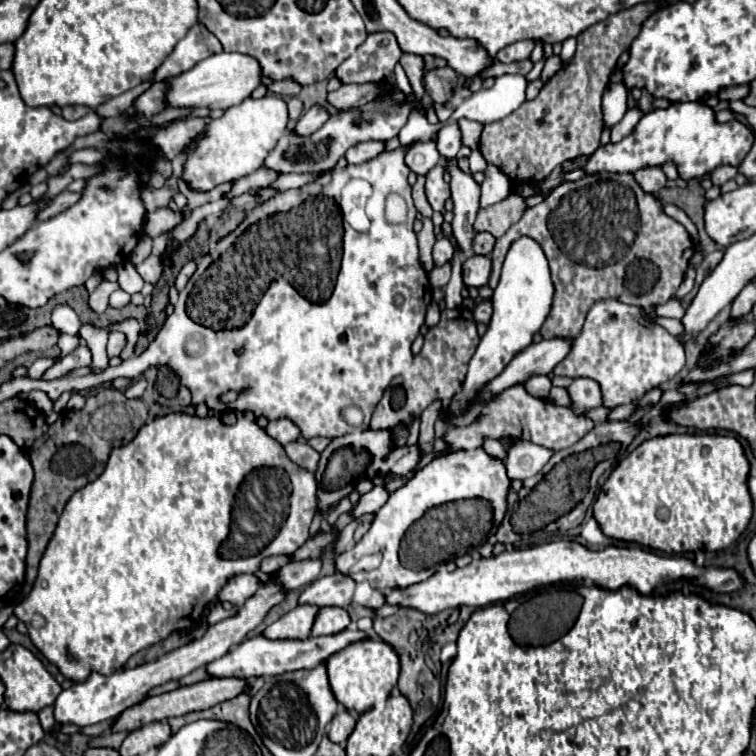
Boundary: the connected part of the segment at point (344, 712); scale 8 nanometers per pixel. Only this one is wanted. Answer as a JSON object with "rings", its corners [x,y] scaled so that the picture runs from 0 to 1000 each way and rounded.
{"rings":[[[450,935],[447,943],[442,946],[439,956],[437,956],[437,967],[434,967],[437,980],[455,983],[460,978],[460,972],[466,970],[468,959],[471,959],[471,951],[466,948],[466,943],[458,935]]]}

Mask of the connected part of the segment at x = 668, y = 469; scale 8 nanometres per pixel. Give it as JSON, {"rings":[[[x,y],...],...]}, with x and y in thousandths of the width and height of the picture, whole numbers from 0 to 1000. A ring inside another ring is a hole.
{"rings":[[[926,573],[926,575],[878,575],[844,589],[807,626],[788,665],[786,684],[804,710],[839,716],[852,724],[881,731],[952,729],[968,721],[989,697],[995,684],[995,657],[989,655],[992,612],[981,586],[968,575]]]}

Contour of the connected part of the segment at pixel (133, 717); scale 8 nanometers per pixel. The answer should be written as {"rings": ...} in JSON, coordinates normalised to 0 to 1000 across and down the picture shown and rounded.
{"rings":[[[275,898],[275,901],[265,901],[265,903],[257,903],[257,906],[249,906],[249,909],[235,909],[225,917],[214,917],[214,919],[204,919],[204,922],[193,922],[190,927],[164,938],[153,954],[148,956],[148,970],[156,970],[156,967],[177,967],[177,964],[185,964],[190,962],[193,956],[201,956],[201,954],[217,954],[222,948],[233,948],[233,946],[243,946],[243,943],[251,943],[251,940],[265,940],[265,938],[275,938],[275,935],[283,935],[294,927],[302,927],[302,925],[310,925],[312,919],[317,919],[320,914],[325,914],[328,903],[320,901],[320,898]]]}

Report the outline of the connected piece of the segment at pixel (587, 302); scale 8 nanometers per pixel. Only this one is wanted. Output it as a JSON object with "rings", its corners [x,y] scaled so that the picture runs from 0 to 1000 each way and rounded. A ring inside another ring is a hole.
{"rings":[[[772,231],[765,239],[746,239],[735,245],[725,261],[720,261],[717,269],[698,274],[690,284],[690,290],[677,298],[661,316],[656,316],[653,332],[648,337],[651,343],[651,364],[646,372],[648,382],[656,382],[659,369],[661,369],[661,356],[667,348],[667,340],[685,313],[698,311],[709,316],[717,329],[722,332],[722,340],[728,345],[728,358],[730,358],[730,372],[735,380],[733,388],[733,401],[725,422],[720,425],[714,440],[720,448],[730,446],[762,446],[770,438],[772,422],[778,409],[788,398],[799,396],[815,396],[831,403],[841,406],[857,406],[857,403],[876,403],[884,396],[892,393],[894,382],[899,380],[907,353],[921,335],[918,321],[910,311],[910,306],[889,287],[878,282],[878,266],[868,263],[868,258],[857,258],[854,253],[847,253],[847,245],[841,242],[839,231]],[[743,353],[757,353],[759,366],[754,374],[743,374],[738,361]]]}

